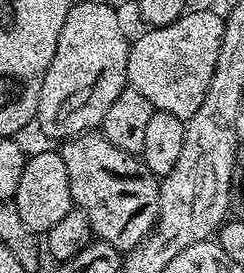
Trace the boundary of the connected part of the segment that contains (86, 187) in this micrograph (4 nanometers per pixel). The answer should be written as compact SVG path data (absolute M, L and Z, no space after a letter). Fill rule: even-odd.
M100 131L81 133L78 137L70 137L60 146L59 152L63 164L67 166L67 179L71 179L71 199L74 206L91 219L94 234L100 240L111 243L122 255L130 251L152 233L157 226L159 215L159 178L146 167L140 156L115 147Z

